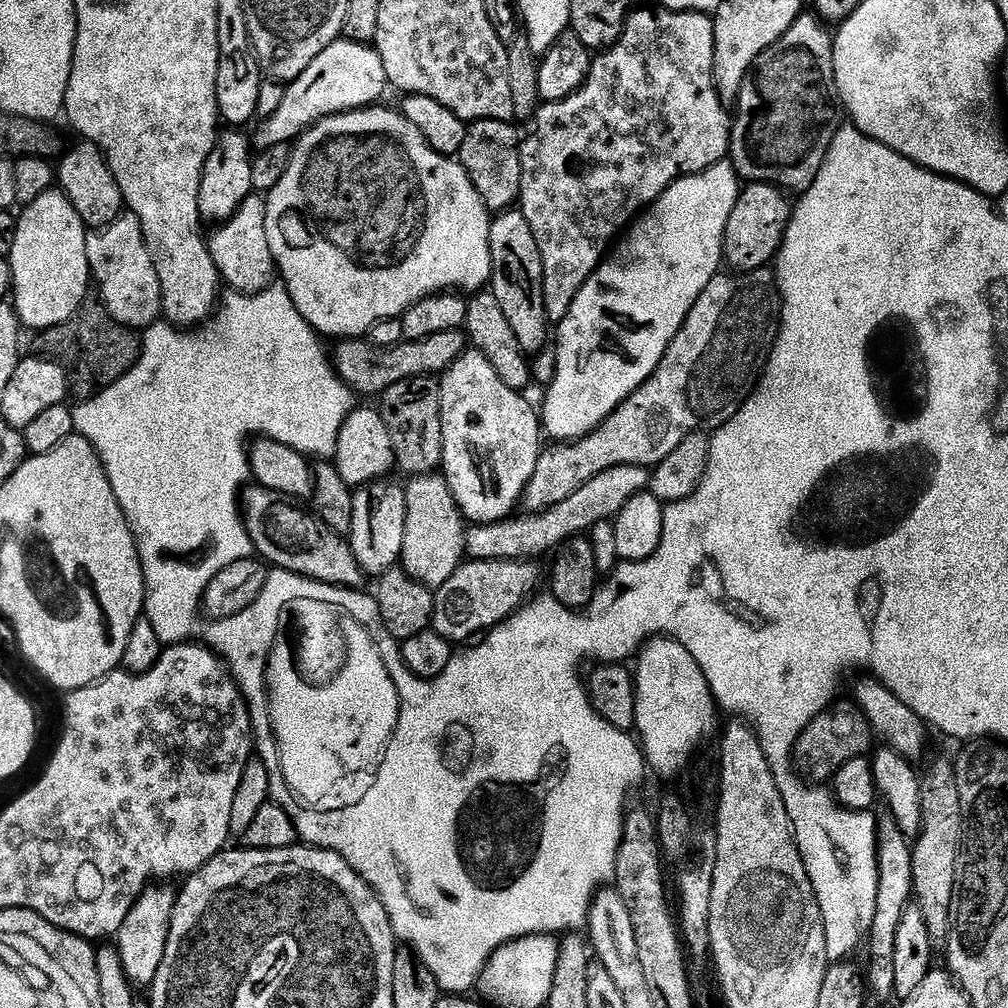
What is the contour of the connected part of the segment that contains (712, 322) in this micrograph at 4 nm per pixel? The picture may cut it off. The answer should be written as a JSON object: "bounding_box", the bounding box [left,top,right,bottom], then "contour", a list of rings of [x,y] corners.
{"bounding_box":[523,266,780,513],"contour":[[[765,266],[747,274],[716,275],[702,290],[698,302],[685,318],[684,325],[670,342],[658,370],[642,385],[618,410],[601,424],[591,436],[579,442],[560,442],[556,448],[545,447],[534,468],[534,478],[524,491],[523,507],[529,513],[544,512],[566,502],[570,494],[582,490],[590,478],[610,470],[614,466],[642,466],[652,470],[662,463],[688,436],[711,434],[720,428],[748,401],[752,389],[760,383],[764,368],[768,364],[768,353],[772,351],[780,333],[780,287],[776,285],[776,274],[771,267]]]}

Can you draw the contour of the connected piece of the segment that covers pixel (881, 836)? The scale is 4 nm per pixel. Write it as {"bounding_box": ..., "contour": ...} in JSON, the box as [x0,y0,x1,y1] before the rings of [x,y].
{"bounding_box":[866,818,913,1000],"contour":[[[892,818],[879,821],[876,857],[880,867],[880,893],[872,930],[866,937],[866,948],[873,956],[873,960],[866,964],[866,984],[871,995],[873,992],[878,999],[888,1000],[894,996],[894,937],[898,934],[898,922],[913,899],[912,844]]]}

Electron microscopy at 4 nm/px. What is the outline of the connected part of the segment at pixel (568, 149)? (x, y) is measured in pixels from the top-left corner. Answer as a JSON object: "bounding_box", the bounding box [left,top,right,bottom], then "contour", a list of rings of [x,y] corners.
{"bounding_box":[518,8,730,322],"contour":[[[638,8],[624,21],[624,33],[618,38],[618,42],[611,48],[603,49],[593,59],[590,74],[580,91],[565,100],[541,103],[534,117],[536,136],[525,135],[520,145],[522,186],[518,208],[524,213],[526,222],[530,222],[530,230],[534,230],[534,238],[542,254],[544,301],[546,302],[546,314],[552,322],[559,322],[566,318],[576,292],[582,290],[584,283],[592,277],[594,270],[605,259],[606,253],[613,247],[617,237],[647,209],[648,205],[653,204],[675,180],[705,172],[710,166],[721,163],[730,152],[730,112],[720,101],[714,74],[713,17],[702,12],[669,12],[667,10],[655,12],[652,8]]]}

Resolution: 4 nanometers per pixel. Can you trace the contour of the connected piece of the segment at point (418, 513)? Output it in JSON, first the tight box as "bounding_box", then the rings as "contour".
{"bounding_box":[400,475,466,590],"contour":[[[443,475],[414,476],[407,483],[404,488],[406,534],[402,538],[400,564],[420,584],[435,590],[442,587],[446,578],[450,578],[466,559],[466,521]]]}

